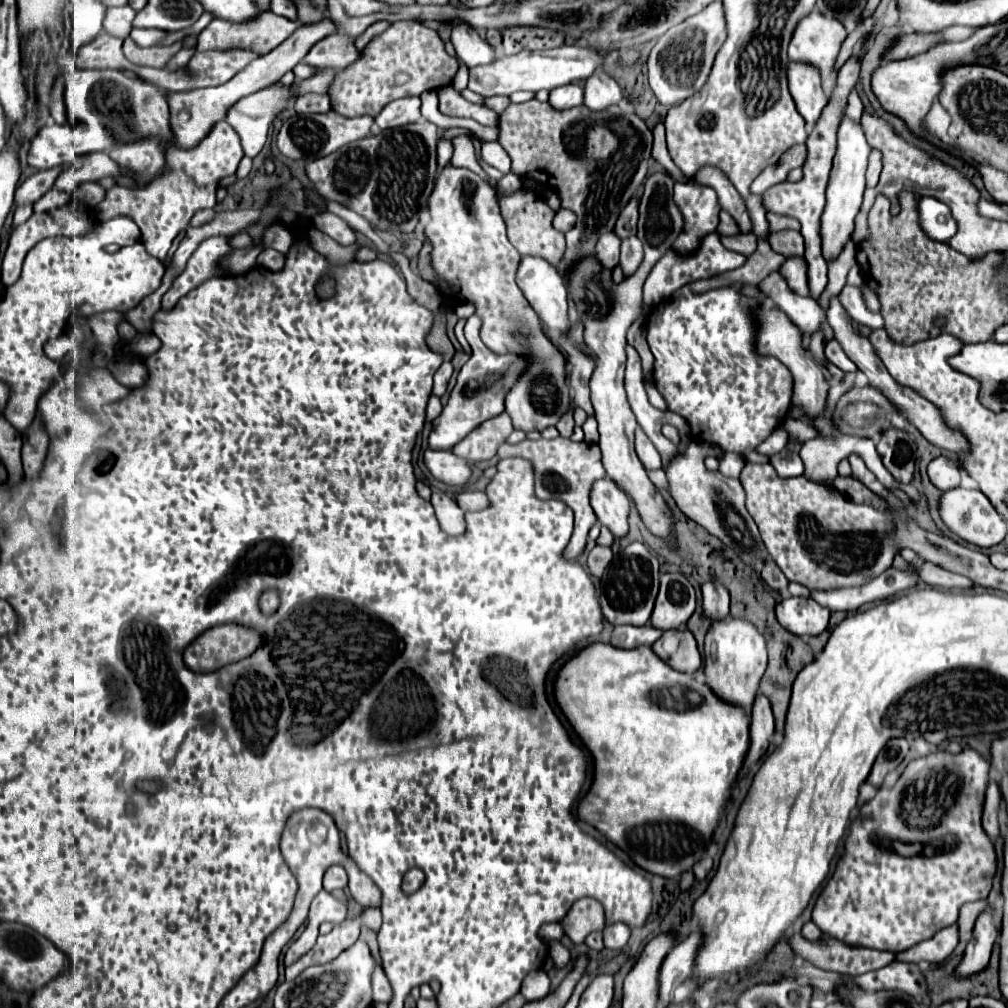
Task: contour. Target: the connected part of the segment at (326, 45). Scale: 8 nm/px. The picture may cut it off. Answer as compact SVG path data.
M333 33L319 43L305 55L303 63L313 67L331 67L331 69L345 69L359 57L359 51L353 45L353 39L345 33Z

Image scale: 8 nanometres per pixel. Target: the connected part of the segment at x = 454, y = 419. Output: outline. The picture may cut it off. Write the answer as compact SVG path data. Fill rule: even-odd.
M471 315L465 325L465 339L471 345L471 359L463 365L457 385L449 395L447 405L443 407L443 413L433 421L433 433L429 435L429 447L431 449L451 449L455 443L459 443L467 433L471 433L475 427L479 427L483 421L497 417L505 411L505 395L509 389L517 383L521 373L527 367L527 359L515 353L493 353L479 337L481 319L477 315Z

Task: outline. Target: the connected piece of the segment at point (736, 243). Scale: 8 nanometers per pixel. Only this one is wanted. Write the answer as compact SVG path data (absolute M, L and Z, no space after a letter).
M739 233L739 235L733 235L733 237L723 237L723 245L727 249L739 251L739 253L749 257L755 251L755 247L757 247L757 239L755 239L753 233L747 233L747 235Z

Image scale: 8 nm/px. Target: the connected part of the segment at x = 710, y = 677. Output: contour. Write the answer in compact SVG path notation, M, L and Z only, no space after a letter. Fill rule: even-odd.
M723 619L723 621L715 621L711 625L711 631L705 635L705 683L715 691L715 695L719 699L727 701L729 705L737 705L737 707L745 707L745 709L753 707L753 701L759 691L759 681L765 673L765 667L767 667L765 637L753 625L749 625L749 621Z

